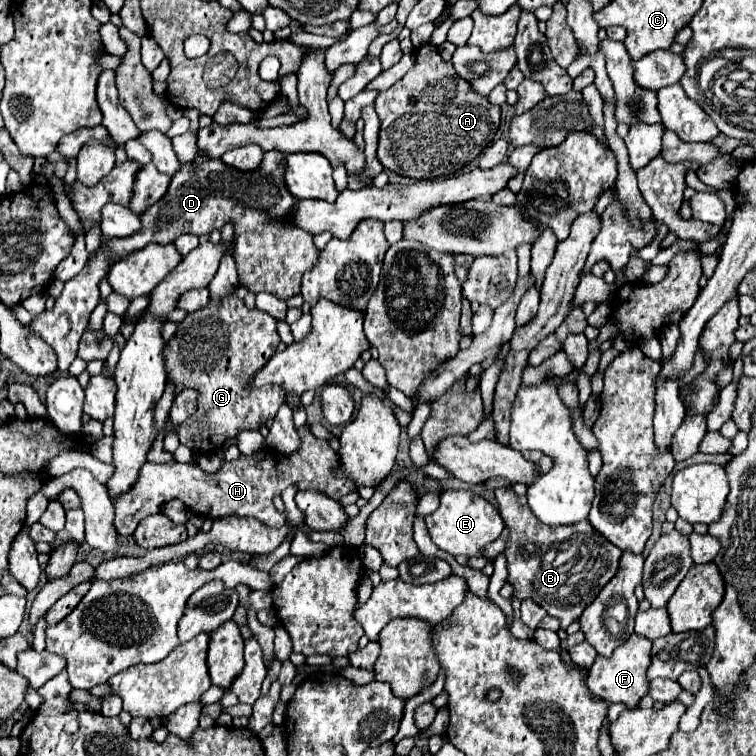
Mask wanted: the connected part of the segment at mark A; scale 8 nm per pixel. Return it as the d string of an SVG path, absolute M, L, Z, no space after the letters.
M424 44L414 52L414 66L392 88L378 94L374 108L380 118L380 164L386 170L414 180L444 178L460 172L492 144L494 134L500 126L500 106L494 106L486 96L472 90L472 86L456 74L452 62L444 62L436 46L432 44Z

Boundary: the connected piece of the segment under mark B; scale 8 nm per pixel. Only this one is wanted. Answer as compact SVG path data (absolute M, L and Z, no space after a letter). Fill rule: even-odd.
M498 488L496 502L504 526L510 530L504 554L508 568L506 582L514 586L514 598L534 600L550 616L558 618L562 628L568 628L614 578L622 550L610 544L598 530L594 530L588 520L576 522L572 526L542 524L532 514L526 496L518 496L510 488ZM522 550L526 556L522 556Z

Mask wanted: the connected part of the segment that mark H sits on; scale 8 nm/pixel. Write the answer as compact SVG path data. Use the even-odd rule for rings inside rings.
M302 426L298 430L298 436L302 438L302 446L292 456L284 456L274 452L272 448L262 448L260 452L252 456L240 456L238 460L224 462L222 468L214 474L202 472L196 464L152 464L148 462L140 470L140 478L136 482L136 488L132 488L128 494L122 494L120 500L114 502L116 518L114 526L118 536L132 536L138 522L150 514L158 514L160 506L168 502L170 498L182 500L192 512L208 516L208 518L222 518L222 516L246 516L256 518L264 526L280 528L284 526L282 514L274 508L272 498L280 494L286 486L298 484L300 490L318 490L328 494L330 498L338 500L344 494L352 492L354 486L348 480L336 478L332 474L332 468L336 466L336 452L328 446L326 440L318 440L310 434L308 426Z

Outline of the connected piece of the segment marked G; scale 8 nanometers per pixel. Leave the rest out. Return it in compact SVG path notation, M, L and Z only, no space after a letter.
M226 294L222 298L212 298L202 310L188 314L182 322L178 322L178 330L170 342L164 346L164 368L166 380L172 382L174 396L178 396L184 388L196 390L200 396L196 400L196 412L188 416L184 424L176 428L180 444L188 446L192 452L210 454L216 452L226 440L236 438L242 430L258 430L266 420L274 418L278 408L284 404L284 392L280 388L250 388L250 378L264 368L268 358L276 352L280 344L280 336L276 332L276 320L260 310L248 310L244 300L236 294Z

